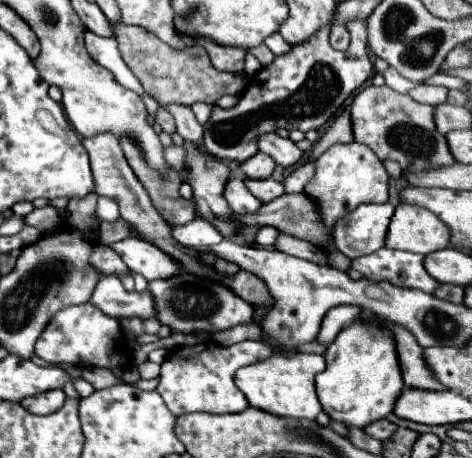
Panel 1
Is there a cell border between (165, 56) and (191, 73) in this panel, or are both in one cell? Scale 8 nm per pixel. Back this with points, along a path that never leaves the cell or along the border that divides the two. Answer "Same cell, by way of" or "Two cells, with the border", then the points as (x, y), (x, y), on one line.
Same cell, by way of (179, 62)

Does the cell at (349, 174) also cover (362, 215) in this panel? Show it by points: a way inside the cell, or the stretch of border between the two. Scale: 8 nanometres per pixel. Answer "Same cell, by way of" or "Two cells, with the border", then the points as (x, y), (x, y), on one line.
Two cells, with the border (332, 233), (335, 222), (338, 222), (340, 217), (354, 210), (357, 206), (366, 203), (385, 203), (388, 201)

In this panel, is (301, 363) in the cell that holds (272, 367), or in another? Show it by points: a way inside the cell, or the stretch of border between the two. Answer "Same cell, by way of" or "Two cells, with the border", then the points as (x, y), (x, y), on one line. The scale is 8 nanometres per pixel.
Same cell, by way of (287, 366)

